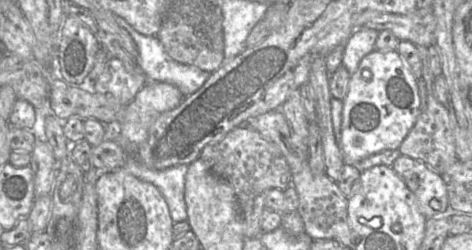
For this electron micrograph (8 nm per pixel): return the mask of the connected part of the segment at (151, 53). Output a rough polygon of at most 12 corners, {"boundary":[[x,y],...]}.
{"boundary":[[115,20],[135,42],[148,81],[173,84],[186,97],[211,73],[173,60],[156,36]]}

